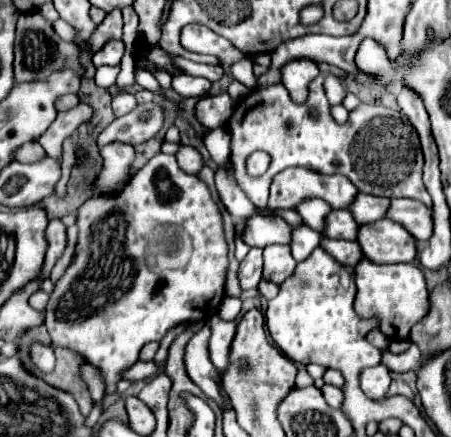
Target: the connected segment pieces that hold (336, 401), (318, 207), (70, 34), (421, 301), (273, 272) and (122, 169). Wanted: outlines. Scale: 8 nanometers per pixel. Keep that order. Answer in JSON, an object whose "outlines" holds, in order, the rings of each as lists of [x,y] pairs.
{"outlines":[[[[326,384],[326,386],[322,388],[322,394],[324,394],[326,402],[328,402],[332,408],[340,408],[340,406],[342,406],[342,390],[340,390],[340,388]]],[[[306,200],[306,204],[302,204],[302,208],[298,208],[298,214],[304,218],[304,222],[312,230],[322,232],[330,210],[332,208],[330,208],[330,204],[326,204],[326,200]]],[[[56,20],[56,22],[52,22],[52,28],[54,28],[54,32],[56,32],[62,40],[72,42],[72,38],[74,38],[74,30],[72,30],[64,20]]],[[[364,258],[356,268],[356,302],[354,308],[362,318],[380,318],[380,330],[386,332],[392,340],[404,340],[410,334],[410,328],[426,314],[428,310],[428,288],[424,272],[416,264],[390,264],[380,266]]],[[[270,246],[264,248],[264,278],[274,284],[282,284],[290,272],[294,272],[296,260],[290,254],[288,246]]],[[[108,144],[100,150],[100,154],[104,158],[104,166],[94,180],[94,188],[98,194],[112,196],[112,192],[118,192],[124,188],[124,184],[130,182],[130,168],[136,152],[130,144]]]]}

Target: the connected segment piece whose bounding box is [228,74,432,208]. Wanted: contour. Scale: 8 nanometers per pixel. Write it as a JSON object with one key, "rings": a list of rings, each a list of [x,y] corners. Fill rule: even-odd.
{"rings":[[[324,76],[312,80],[310,96],[306,104],[292,102],[288,90],[282,84],[268,88],[254,88],[246,98],[242,98],[230,120],[228,128],[232,132],[232,160],[236,164],[236,178],[246,194],[258,208],[266,208],[270,196],[272,178],[290,168],[300,166],[318,174],[342,174],[360,192],[388,198],[414,198],[432,204],[430,194],[422,182],[424,156],[420,148],[418,134],[410,120],[390,108],[376,104],[362,104],[346,124],[336,124],[328,112],[328,98],[324,94]],[[310,108],[320,112],[318,118],[310,118]],[[264,150],[270,154],[272,162],[268,170],[254,178],[246,174],[246,160],[252,152]]]}

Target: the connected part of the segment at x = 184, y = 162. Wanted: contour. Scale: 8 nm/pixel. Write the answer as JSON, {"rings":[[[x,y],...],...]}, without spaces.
{"rings":[[[182,146],[176,154],[178,158],[178,166],[188,172],[188,174],[198,174],[204,166],[204,160],[202,160],[202,154],[198,150],[194,150],[192,146]]]}

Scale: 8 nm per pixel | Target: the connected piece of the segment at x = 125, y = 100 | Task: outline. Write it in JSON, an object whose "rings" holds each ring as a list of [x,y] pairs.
{"rings":[[[118,92],[114,98],[112,98],[112,108],[114,108],[114,114],[120,118],[124,114],[128,114],[130,110],[136,108],[136,98],[134,94],[128,94],[128,92]]]}

